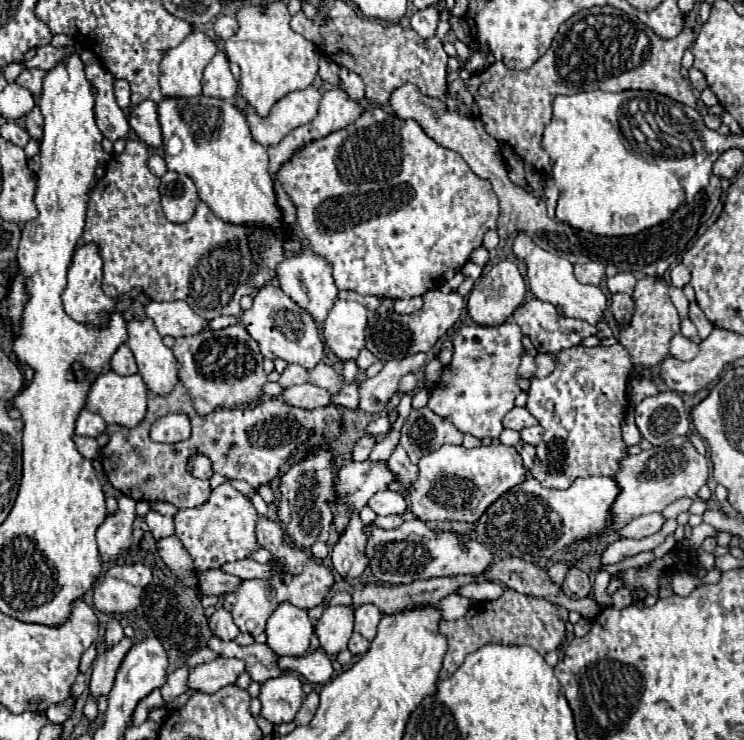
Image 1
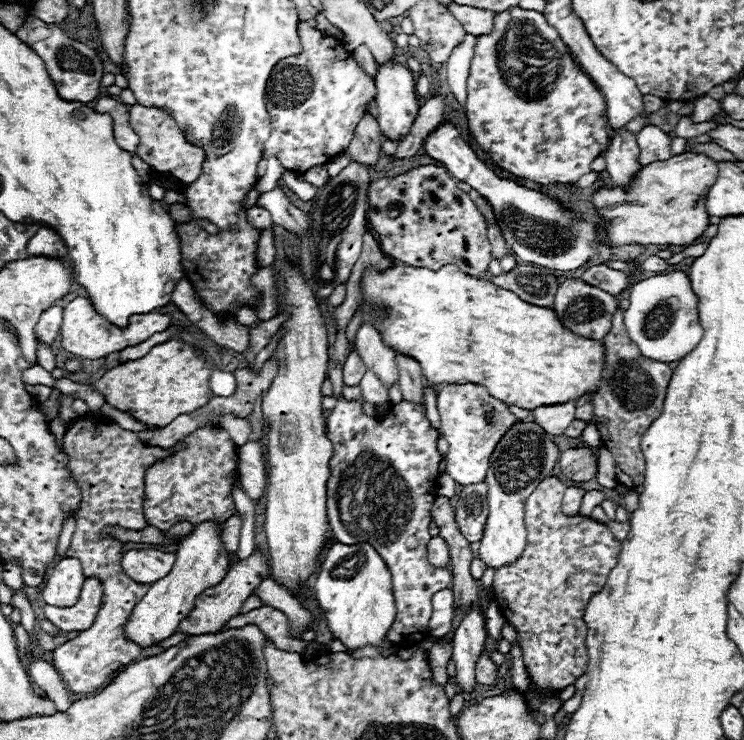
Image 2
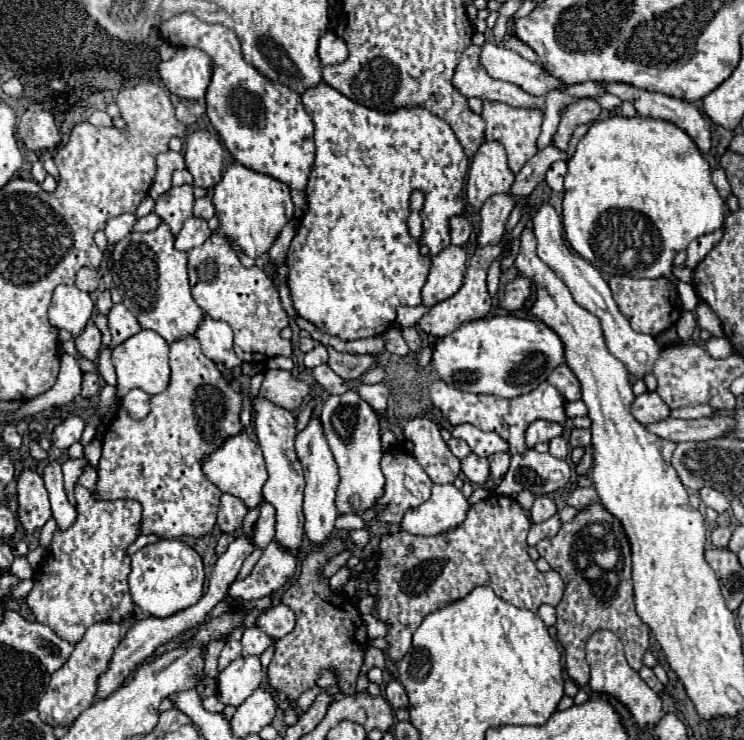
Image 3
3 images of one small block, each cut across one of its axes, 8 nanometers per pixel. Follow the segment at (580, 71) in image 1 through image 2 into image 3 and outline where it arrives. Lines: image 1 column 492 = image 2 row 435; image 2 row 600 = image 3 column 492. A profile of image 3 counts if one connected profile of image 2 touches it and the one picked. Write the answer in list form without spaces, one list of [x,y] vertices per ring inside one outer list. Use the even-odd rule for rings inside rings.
[[[486,100],[482,108],[482,118],[486,120],[486,140],[498,140],[504,144],[508,152],[508,166],[516,174],[520,168],[536,154],[536,140],[540,136],[540,126],[544,114],[540,110],[524,110],[524,108],[512,108],[502,102]]]

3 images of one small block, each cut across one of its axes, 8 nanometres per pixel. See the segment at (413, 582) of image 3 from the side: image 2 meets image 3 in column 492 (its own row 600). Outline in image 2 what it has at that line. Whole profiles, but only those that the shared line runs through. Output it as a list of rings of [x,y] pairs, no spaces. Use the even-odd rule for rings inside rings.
[[[556,476],[544,478],[528,496],[524,506],[528,530],[524,554],[514,564],[496,570],[492,584],[492,596],[504,618],[516,628],[528,676],[540,692],[560,692],[586,672],[588,628],[584,612],[590,598],[606,584],[622,548],[604,524],[586,516],[564,516],[560,510],[562,496],[564,482]]]

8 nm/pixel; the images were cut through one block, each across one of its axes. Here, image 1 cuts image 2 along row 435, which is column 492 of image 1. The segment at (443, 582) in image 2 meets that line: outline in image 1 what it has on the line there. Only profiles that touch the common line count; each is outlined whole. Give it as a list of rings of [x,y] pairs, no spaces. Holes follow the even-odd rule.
[[[504,322],[500,326],[462,326],[454,336],[454,358],[448,366],[444,366],[442,376],[430,394],[428,408],[450,420],[460,432],[468,432],[476,438],[496,438],[502,432],[504,414],[514,408],[514,398],[520,392],[516,380],[522,350],[522,332],[514,322]]]

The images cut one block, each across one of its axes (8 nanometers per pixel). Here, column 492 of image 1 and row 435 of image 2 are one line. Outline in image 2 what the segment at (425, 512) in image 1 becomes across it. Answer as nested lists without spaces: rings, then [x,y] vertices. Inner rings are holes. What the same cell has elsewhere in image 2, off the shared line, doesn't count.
[[[448,384],[440,388],[438,394],[438,412],[442,418],[440,432],[448,440],[448,456],[446,456],[446,472],[460,486],[482,482],[490,454],[494,452],[498,440],[506,434],[508,428],[516,422],[516,416],[508,412],[508,406],[496,398],[492,398],[482,386],[476,384]]]

